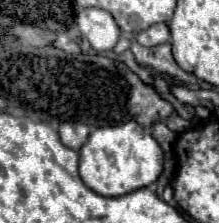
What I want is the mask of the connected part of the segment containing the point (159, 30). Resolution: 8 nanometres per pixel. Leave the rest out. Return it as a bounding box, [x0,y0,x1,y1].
[137,23,169,47]

